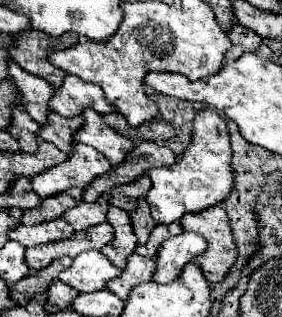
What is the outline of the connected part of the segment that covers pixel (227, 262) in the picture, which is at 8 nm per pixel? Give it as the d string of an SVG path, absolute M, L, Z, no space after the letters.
M223 207L207 209L203 213L187 213L181 221L185 231L195 231L203 235L209 243L207 253L203 257L197 257L195 263L201 267L209 283L219 283L229 273L229 269L235 265L237 259L237 247L231 235L229 215L223 211Z

